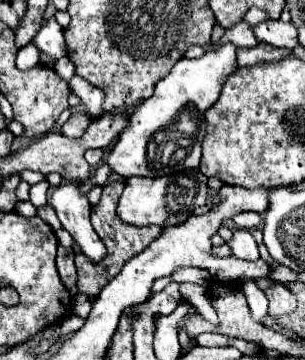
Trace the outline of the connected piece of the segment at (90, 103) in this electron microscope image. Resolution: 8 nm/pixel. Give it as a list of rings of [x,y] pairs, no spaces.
[[[73,75],[73,79],[69,81],[69,87],[73,93],[77,93],[83,101],[83,105],[87,107],[87,115],[91,119],[101,117],[103,111],[103,101],[105,101],[105,93],[97,87],[93,87],[91,83],[87,83],[85,79],[79,79],[79,75]]]

